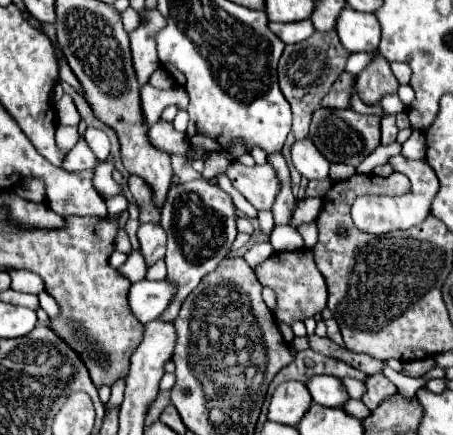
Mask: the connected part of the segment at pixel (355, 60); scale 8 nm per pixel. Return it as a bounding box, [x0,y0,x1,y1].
[344,52,376,76]

